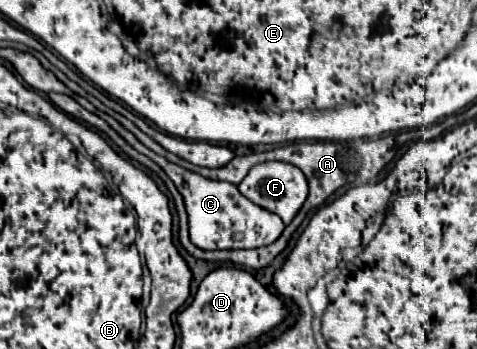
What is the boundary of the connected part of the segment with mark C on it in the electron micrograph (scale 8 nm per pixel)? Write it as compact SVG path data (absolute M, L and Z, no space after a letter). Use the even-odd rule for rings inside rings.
M108 118L108 124L138 152L146 154L148 158L152 158L156 164L160 164L166 174L172 178L172 182L176 184L178 192L184 196L184 204L188 210L188 220L190 220L190 238L192 242L196 242L196 246L202 246L204 250L232 250L232 248L260 248L260 246L268 246L272 244L284 230L284 222L268 212L262 210L260 206L256 206L254 202L248 202L248 198L244 198L240 194L240 190L230 184L230 182L218 182L218 180L208 180L208 178L192 178L190 170L184 170L176 164L170 164L166 158L158 156L156 152L148 150L132 132L128 132L124 126L120 126L116 120ZM232 232L242 232L244 240L236 242L232 240Z

